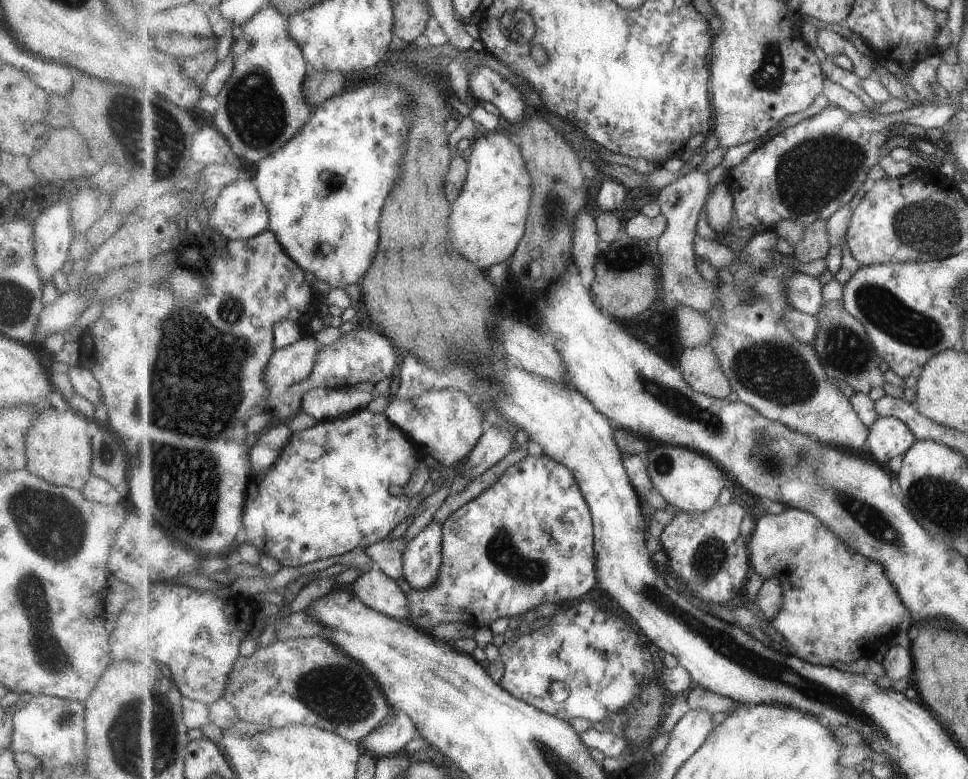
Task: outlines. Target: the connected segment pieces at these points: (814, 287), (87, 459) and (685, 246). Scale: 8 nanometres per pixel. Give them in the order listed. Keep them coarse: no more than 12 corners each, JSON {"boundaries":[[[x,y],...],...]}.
{"boundaries":[[[795,271],[786,282],[793,309],[817,315],[826,303],[817,277]],[[43,409],[24,434],[24,469],[78,489],[90,476],[88,420]],[[696,166],[654,197],[667,220],[656,242],[662,310],[707,313],[717,284],[695,266],[712,192]]]}

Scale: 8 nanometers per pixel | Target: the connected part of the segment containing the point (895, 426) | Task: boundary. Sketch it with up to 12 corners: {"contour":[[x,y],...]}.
{"contour":[[879,417],[868,450],[886,464],[918,441],[906,422]]}

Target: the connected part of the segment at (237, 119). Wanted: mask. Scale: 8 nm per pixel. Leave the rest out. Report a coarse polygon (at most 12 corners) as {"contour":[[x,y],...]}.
{"contour":[[288,17],[241,26],[213,126],[255,166],[315,112]]}

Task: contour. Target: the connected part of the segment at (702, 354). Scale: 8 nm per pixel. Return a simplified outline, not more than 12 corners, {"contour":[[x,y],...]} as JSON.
{"contour":[[711,345],[684,349],[678,365],[696,391],[733,392]]}

